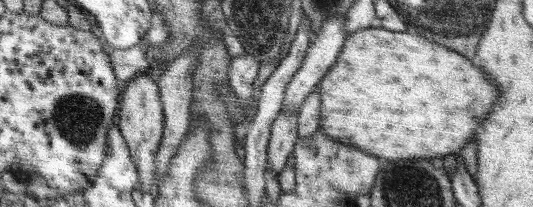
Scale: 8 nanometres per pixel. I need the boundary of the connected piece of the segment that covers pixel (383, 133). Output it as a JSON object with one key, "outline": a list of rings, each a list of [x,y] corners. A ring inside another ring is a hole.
{"outline":[[[374,24],[369,28],[359,28],[355,33],[347,35],[346,43],[342,47],[343,51],[339,57],[339,63],[335,63],[335,67],[331,68],[329,73],[322,78],[322,82],[316,87],[316,92],[319,93],[319,99],[323,101],[320,109],[321,113],[321,127],[323,131],[327,131],[327,135],[335,135],[335,139],[343,139],[347,143],[355,143],[355,147],[363,147],[363,151],[371,151],[371,155],[383,155],[385,159],[395,160],[398,159],[433,159],[441,157],[441,155],[449,155],[449,153],[457,153],[461,151],[477,133],[479,125],[485,121],[485,115],[491,111],[495,99],[499,97],[497,87],[489,81],[487,75],[483,75],[481,69],[477,69],[471,61],[467,61],[463,55],[441,47],[437,43],[431,43],[419,35],[409,35],[409,33],[401,33],[400,31],[391,31]]]}

